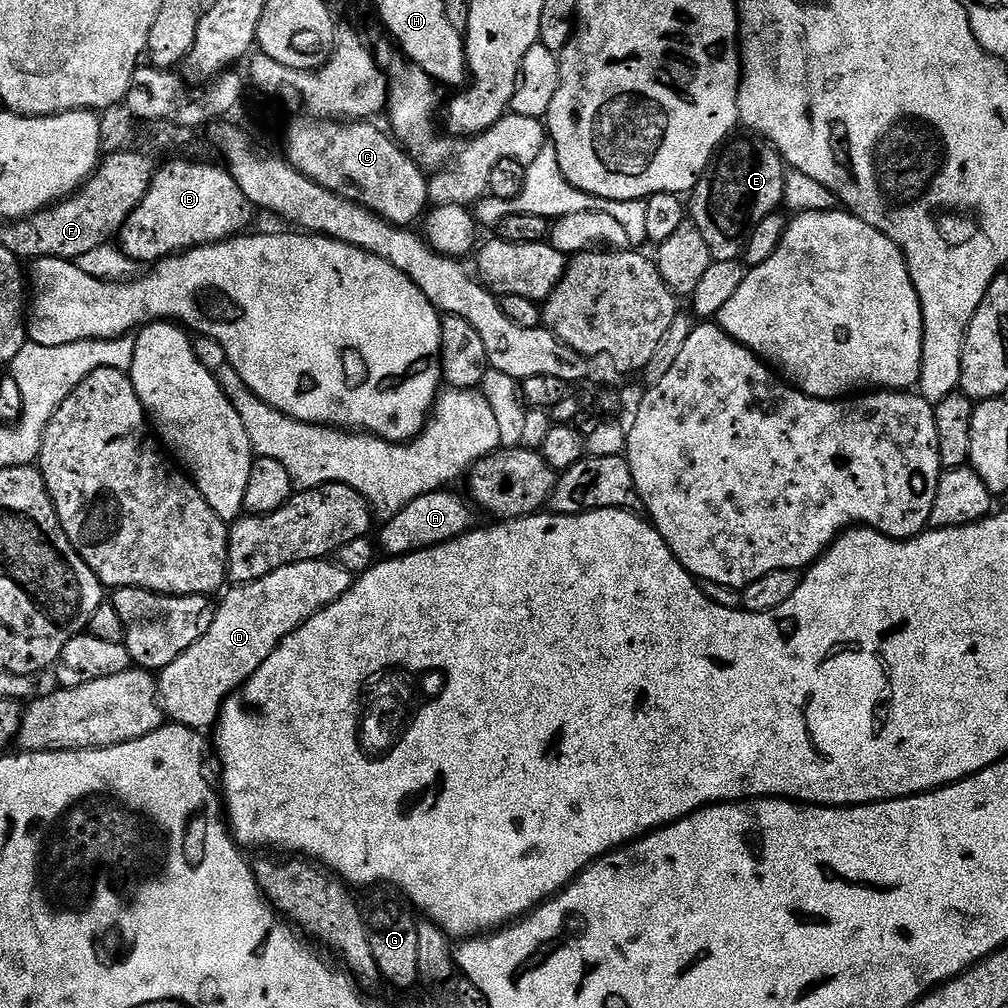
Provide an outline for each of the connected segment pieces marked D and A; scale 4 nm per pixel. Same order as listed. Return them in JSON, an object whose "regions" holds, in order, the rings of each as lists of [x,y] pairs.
{"regions":[[[[325,558],[294,562],[290,566],[282,566],[282,570],[274,570],[274,574],[266,574],[266,578],[258,578],[258,582],[229,587],[223,593],[224,601],[215,605],[210,630],[206,630],[206,634],[202,634],[202,638],[198,638],[198,642],[186,650],[186,654],[178,654],[170,666],[159,669],[158,691],[165,717],[171,723],[187,728],[211,729],[220,719],[225,700],[243,689],[244,683],[256,673],[258,666],[262,666],[262,662],[266,662],[266,658],[270,658],[270,654],[274,654],[278,645],[294,630],[298,630],[298,626],[342,598],[342,594],[350,590],[353,579],[353,573],[347,572],[335,559]]],[[[441,490],[422,494],[414,498],[398,514],[387,517],[380,528],[380,540],[378,539],[378,548],[385,557],[409,556],[411,552],[426,550],[438,546],[442,542],[450,542],[462,534],[472,531],[474,521],[472,521],[472,512],[474,508],[463,495],[455,496],[452,490]]]]}

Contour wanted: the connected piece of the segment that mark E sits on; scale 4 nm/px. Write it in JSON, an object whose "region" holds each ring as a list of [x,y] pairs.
{"region":[[[736,134],[717,151],[690,193],[690,220],[702,230],[713,260],[740,260],[758,222],[784,203],[786,165],[768,140]]]}

